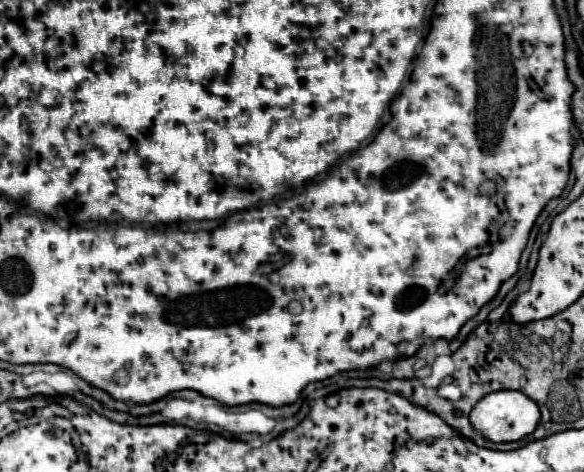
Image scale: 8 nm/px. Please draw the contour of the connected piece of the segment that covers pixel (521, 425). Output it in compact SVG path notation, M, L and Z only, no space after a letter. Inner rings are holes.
M499 390L499 392L491 392L485 398L481 398L475 404L469 420L475 426L475 430L483 432L489 440L493 440L493 442L513 442L513 440L521 440L521 438L535 432L535 428L541 420L541 412L537 408L537 402L531 400L529 396L525 396L523 392L519 392L519 390Z

